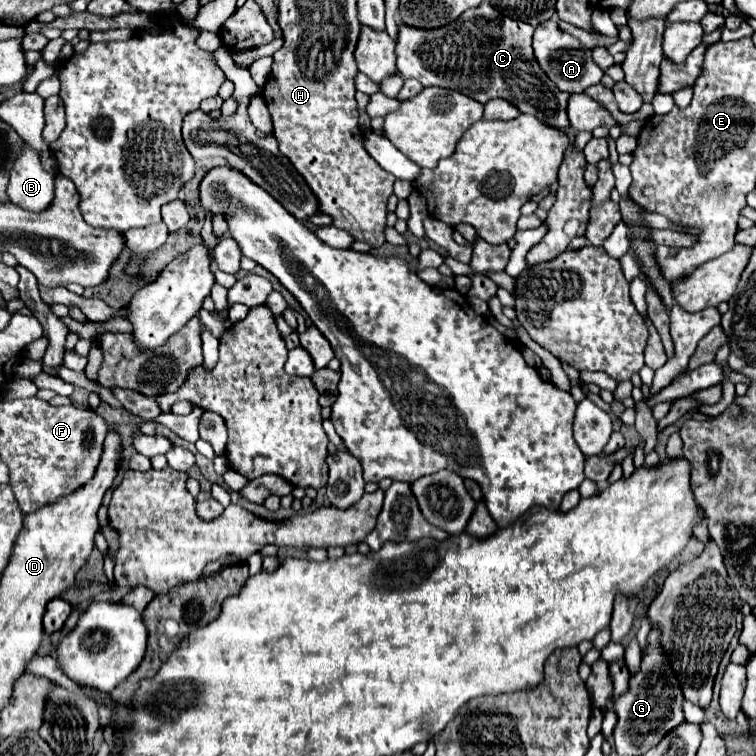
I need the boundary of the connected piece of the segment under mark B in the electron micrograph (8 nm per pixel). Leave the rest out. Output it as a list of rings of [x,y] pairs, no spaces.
[[[24,144],[8,184],[10,202],[28,210],[44,212],[54,200],[54,174],[48,174],[40,164],[40,154]]]

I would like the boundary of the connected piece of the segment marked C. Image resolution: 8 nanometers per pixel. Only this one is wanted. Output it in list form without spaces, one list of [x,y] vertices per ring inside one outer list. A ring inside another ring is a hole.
[[[484,2],[442,28],[424,30],[398,24],[396,66],[404,78],[414,78],[422,86],[440,86],[462,92],[480,104],[486,104],[492,98],[504,98],[518,106],[520,112],[534,114],[546,124],[568,132],[574,142],[574,132],[566,116],[570,94],[558,90],[538,66],[532,52],[532,32],[534,28],[530,24],[502,16]]]

